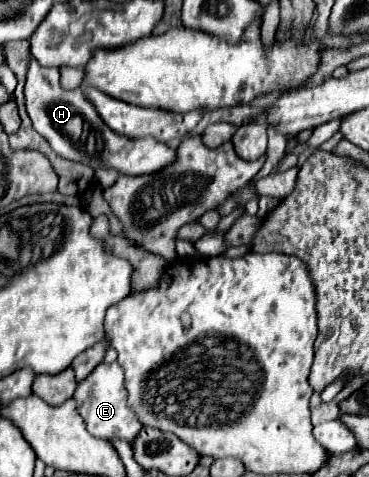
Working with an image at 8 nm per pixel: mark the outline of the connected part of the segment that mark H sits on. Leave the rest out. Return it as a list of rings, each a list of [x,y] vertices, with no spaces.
[[[29,55],[29,67],[25,75],[25,109],[33,121],[37,133],[41,133],[53,151],[69,161],[89,165],[91,169],[117,169],[123,175],[147,175],[157,173],[163,167],[175,163],[175,151],[159,141],[151,141],[151,137],[141,137],[139,141],[131,141],[127,137],[119,137],[111,133],[99,115],[95,115],[93,105],[83,97],[81,89],[67,91],[59,83],[57,69],[43,69],[33,55]]]

